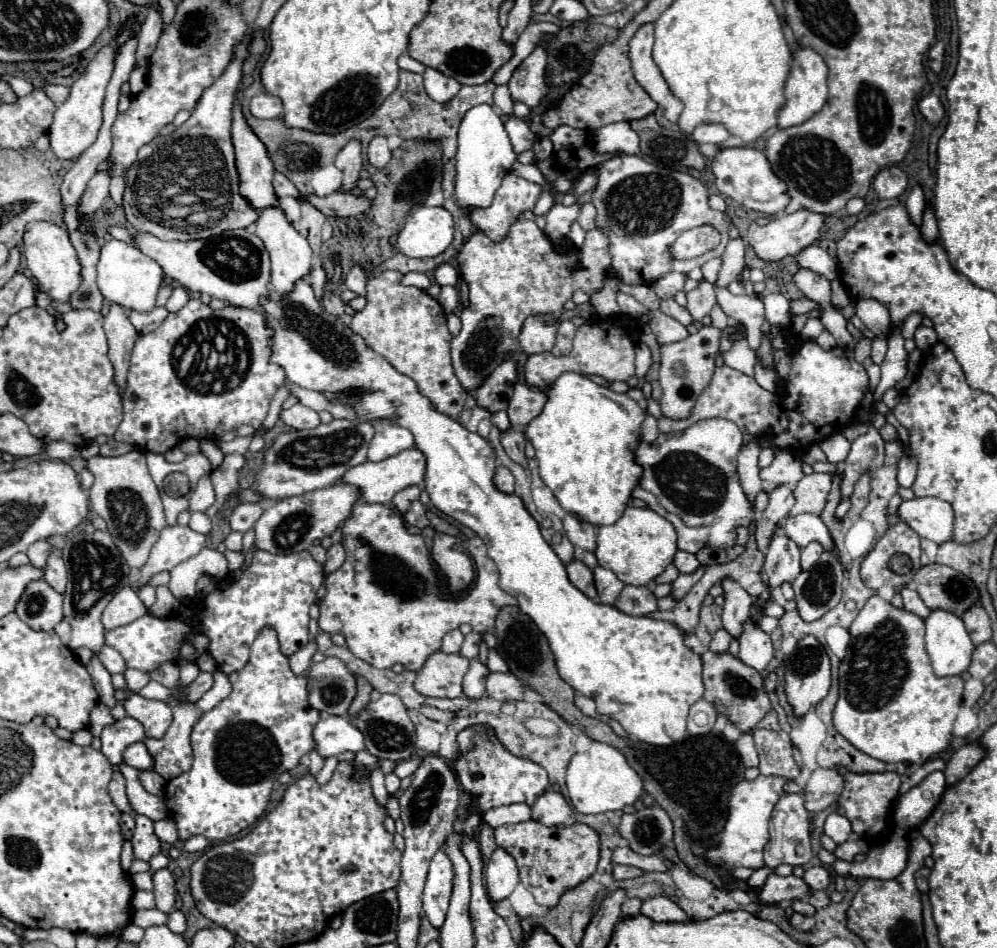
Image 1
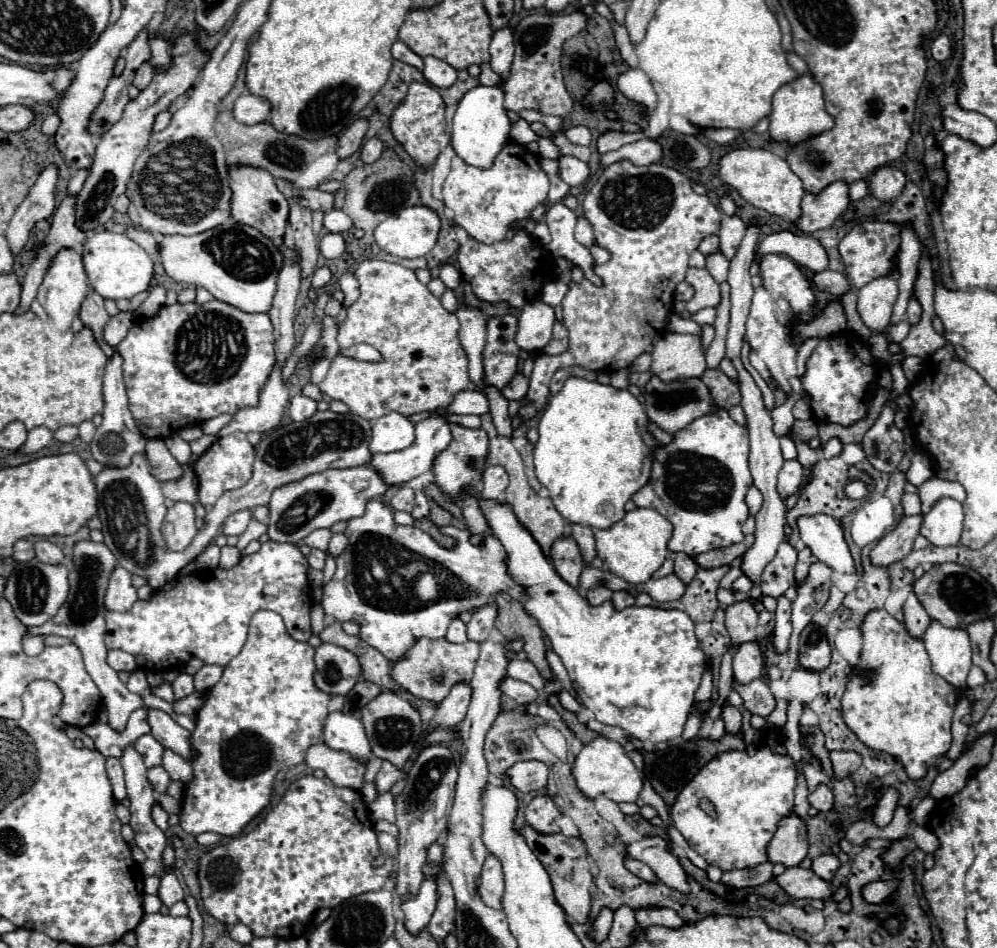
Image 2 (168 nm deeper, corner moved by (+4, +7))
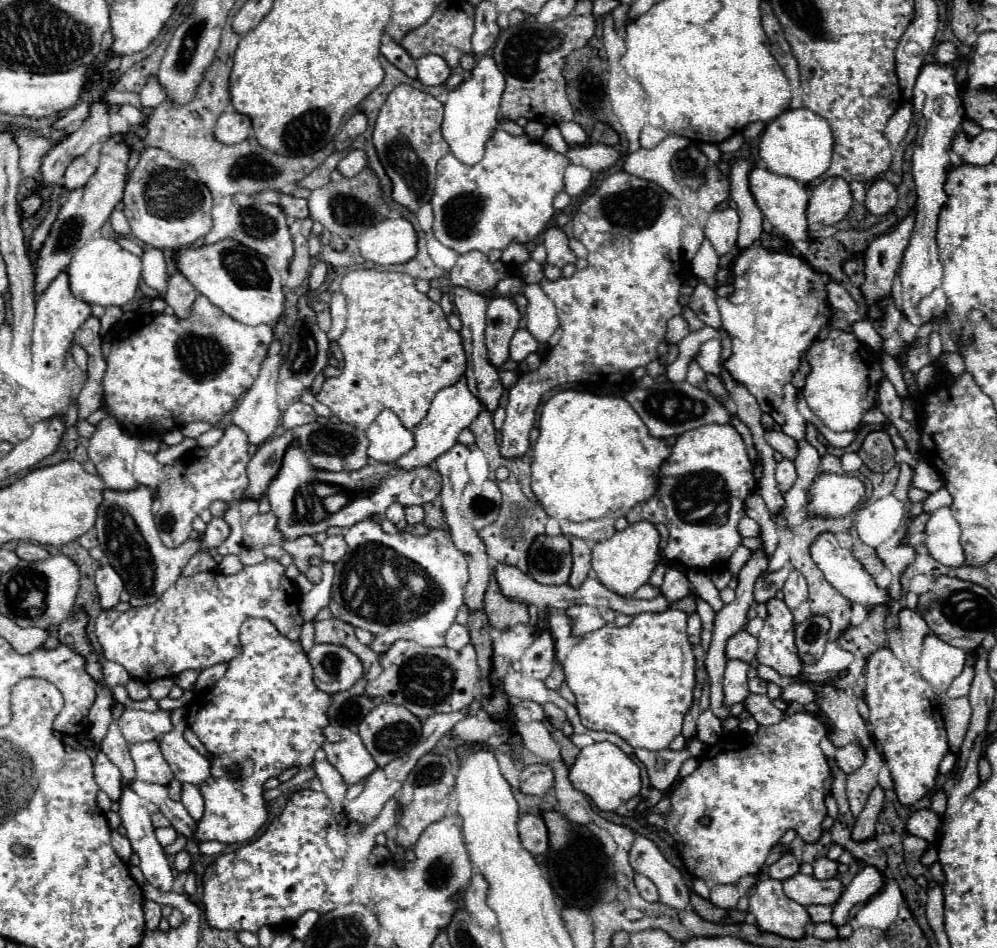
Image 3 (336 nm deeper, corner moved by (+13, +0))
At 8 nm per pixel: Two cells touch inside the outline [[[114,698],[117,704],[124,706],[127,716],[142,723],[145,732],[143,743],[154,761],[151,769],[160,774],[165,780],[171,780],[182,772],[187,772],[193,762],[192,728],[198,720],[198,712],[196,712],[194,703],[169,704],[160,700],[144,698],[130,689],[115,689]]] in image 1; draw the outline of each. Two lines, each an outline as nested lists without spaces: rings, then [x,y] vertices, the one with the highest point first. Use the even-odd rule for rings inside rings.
[[[115,689],[114,698],[117,704],[122,704],[126,710],[127,716],[135,718],[142,723],[145,737],[162,738],[173,720],[173,710],[171,704],[161,702],[160,700],[151,700],[140,696],[139,693],[132,692],[130,689]]]
[[[172,703],[173,720],[162,738],[143,740],[148,753],[152,756],[152,770],[171,780],[187,772],[193,762],[191,733],[198,720],[198,712],[194,703]]]

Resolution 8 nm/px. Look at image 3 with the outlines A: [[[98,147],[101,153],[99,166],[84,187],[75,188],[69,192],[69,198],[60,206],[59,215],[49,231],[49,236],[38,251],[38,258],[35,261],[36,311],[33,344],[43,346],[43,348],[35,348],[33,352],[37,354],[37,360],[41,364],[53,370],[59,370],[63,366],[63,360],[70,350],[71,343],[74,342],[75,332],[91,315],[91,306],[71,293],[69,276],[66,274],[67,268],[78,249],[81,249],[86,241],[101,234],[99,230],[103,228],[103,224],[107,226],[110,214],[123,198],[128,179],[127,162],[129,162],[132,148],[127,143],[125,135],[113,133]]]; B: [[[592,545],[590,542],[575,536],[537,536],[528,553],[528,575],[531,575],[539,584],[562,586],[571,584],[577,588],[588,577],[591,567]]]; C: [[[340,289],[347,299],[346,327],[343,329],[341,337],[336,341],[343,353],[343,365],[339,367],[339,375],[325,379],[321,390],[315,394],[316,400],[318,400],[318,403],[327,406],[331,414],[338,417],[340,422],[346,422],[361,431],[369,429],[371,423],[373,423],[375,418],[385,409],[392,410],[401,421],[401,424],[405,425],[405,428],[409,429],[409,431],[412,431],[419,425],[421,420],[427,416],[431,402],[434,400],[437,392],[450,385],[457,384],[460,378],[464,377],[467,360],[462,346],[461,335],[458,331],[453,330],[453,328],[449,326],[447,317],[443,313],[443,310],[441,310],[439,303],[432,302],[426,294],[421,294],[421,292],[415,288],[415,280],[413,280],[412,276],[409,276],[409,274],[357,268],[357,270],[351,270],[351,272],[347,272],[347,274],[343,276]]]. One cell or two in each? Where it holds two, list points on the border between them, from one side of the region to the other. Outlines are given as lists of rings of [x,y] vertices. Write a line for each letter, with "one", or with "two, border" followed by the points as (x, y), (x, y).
A: two, border (65, 271), (61, 271), (44, 290), (36, 295)
B: two, border (569, 537), (571, 568), (568, 583)
C: one

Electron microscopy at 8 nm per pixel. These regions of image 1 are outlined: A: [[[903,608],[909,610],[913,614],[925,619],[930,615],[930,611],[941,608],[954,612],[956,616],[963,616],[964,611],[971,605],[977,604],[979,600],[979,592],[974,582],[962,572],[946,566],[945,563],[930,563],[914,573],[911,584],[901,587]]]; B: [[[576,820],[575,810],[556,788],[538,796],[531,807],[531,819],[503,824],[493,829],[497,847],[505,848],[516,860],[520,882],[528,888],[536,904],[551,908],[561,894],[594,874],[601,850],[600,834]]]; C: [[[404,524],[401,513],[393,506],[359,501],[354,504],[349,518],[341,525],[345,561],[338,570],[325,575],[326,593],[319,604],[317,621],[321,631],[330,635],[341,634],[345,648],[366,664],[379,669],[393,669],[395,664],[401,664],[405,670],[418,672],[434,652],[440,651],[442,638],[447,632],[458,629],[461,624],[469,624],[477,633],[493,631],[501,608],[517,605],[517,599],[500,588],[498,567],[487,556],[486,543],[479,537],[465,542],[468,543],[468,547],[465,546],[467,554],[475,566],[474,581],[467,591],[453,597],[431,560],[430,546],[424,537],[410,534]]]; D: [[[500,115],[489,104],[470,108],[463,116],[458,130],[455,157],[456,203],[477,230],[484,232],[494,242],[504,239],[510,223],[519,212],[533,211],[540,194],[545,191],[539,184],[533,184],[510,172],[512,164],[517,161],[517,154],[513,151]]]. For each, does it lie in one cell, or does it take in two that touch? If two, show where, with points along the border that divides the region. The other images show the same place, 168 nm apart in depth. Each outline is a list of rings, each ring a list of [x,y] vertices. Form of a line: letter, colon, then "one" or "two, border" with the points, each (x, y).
A: two, border (911, 583), (920, 599), (930, 610)
B: two, border (531, 819), (536, 819), (550, 826), (565, 826), (577, 821)
C: one
D: two, border (509, 171), (502, 177), (492, 201), (486, 207), (474, 209), (468, 217)

